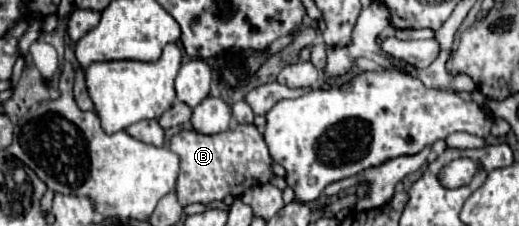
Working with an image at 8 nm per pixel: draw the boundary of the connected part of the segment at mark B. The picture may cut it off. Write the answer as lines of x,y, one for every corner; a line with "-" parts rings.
236,124
234,130
226,130
226,132
220,132
220,134
212,134
212,136
206,136
206,134
200,134
192,128
184,128
180,134
172,136
170,138
170,150
178,154
180,158
180,172
178,172
178,182
176,182
176,194
178,194
178,200
182,206
188,206
188,204
208,204
208,202
214,202
214,200
224,200
224,196
242,196
250,186
256,186
256,184
268,184
272,178
274,178
274,172
272,172
272,158
268,156
268,146
264,142
264,136
262,132
258,130
256,124

